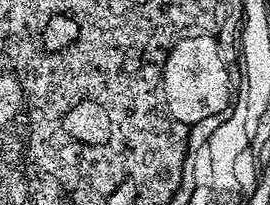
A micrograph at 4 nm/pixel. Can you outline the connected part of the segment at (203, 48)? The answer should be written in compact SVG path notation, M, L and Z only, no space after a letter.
M181 37L172 46L170 53L167 54L166 64L163 66L161 92L164 96L164 105L167 112L179 123L192 126L201 120L208 119L209 116L218 115L221 111L226 110L232 99L231 72L221 66L219 59L222 58L223 48L215 48L214 42L215 40L211 37Z

